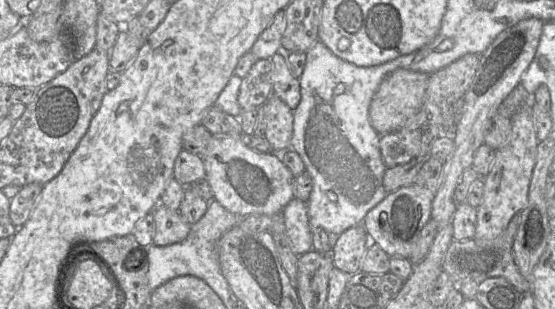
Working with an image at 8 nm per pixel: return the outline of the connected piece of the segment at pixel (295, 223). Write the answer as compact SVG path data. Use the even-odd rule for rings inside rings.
M294 197L283 209L283 220L293 253L300 256L312 250L307 203Z

